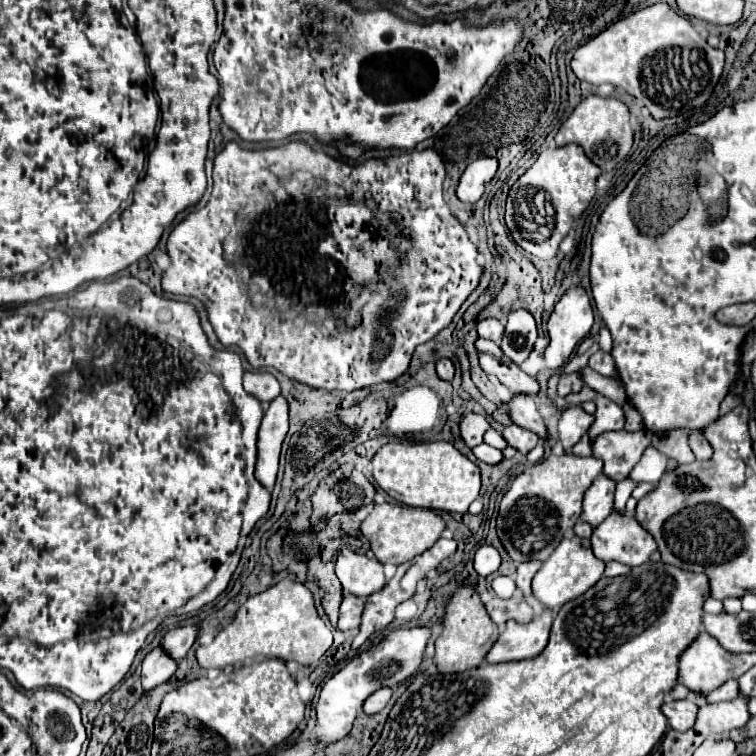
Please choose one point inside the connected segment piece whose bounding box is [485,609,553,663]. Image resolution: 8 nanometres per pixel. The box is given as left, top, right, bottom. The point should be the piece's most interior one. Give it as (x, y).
(517, 641)

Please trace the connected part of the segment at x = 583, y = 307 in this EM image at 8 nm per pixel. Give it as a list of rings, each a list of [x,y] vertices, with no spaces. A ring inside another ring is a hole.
[[[573,285],[573,287],[569,287],[563,293],[563,297],[555,305],[555,309],[553,309],[553,313],[551,313],[549,321],[547,321],[547,331],[551,333],[549,347],[545,349],[547,369],[551,369],[551,371],[561,369],[569,361],[573,351],[577,349],[579,341],[583,341],[589,335],[591,327],[593,327],[593,311],[591,311],[591,303],[589,303],[587,291],[581,285]]]

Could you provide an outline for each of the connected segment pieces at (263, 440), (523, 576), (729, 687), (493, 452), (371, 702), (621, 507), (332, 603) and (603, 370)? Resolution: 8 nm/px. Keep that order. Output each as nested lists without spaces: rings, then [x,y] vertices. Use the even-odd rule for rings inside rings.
[[[279,395],[267,405],[267,411],[259,429],[259,439],[257,439],[255,477],[265,487],[269,487],[269,491],[275,485],[281,445],[287,431],[289,431],[289,403],[283,395]]]
[[[539,563],[537,565],[519,565],[517,567],[517,579],[515,579],[515,583],[523,591],[525,597],[531,597],[533,595],[531,581],[533,581],[533,575],[539,571],[539,567],[541,567]]]
[[[729,679],[729,683],[723,683],[721,687],[717,687],[715,691],[711,691],[705,701],[707,703],[719,703],[719,701],[729,701],[729,699],[735,699],[739,695],[739,689],[737,689],[737,679]]]
[[[485,443],[477,445],[477,447],[473,449],[473,453],[475,453],[475,457],[477,457],[479,461],[489,463],[489,465],[497,465],[497,463],[503,459],[503,453],[501,453],[499,449],[489,447],[489,445],[485,445]]]
[[[381,687],[381,691],[375,691],[373,695],[369,695],[369,699],[363,703],[363,711],[367,715],[379,713],[387,705],[389,697],[391,697],[391,689],[389,687]]]
[[[623,479],[623,481],[617,483],[617,489],[615,489],[615,511],[617,513],[625,515],[625,503],[631,497],[631,491],[635,487],[637,487],[637,483],[631,481],[631,479]]]
[[[321,561],[321,587],[325,589],[323,609],[329,615],[331,625],[335,625],[339,603],[341,603],[341,583],[337,581],[337,577],[333,573],[333,563],[323,563]]]
[[[597,351],[595,355],[589,357],[589,367],[605,377],[611,377],[615,373],[615,363],[613,363],[613,357],[609,353],[603,353],[603,351]]]

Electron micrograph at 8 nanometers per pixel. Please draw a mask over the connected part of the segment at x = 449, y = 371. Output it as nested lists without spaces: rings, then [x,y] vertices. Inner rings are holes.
[[[439,359],[439,361],[437,361],[437,375],[439,375],[441,379],[451,381],[451,379],[453,379],[453,373],[455,373],[455,369],[453,369],[451,359]]]

